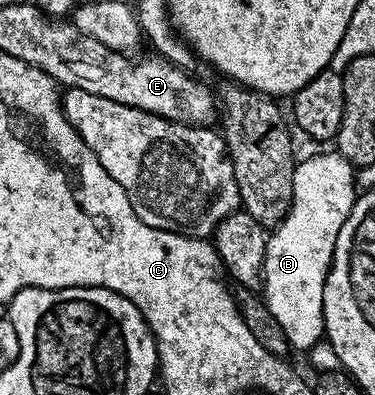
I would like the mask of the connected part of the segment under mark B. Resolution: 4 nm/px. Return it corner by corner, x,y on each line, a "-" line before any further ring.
337,151
297,162
292,207
267,238
262,293
293,350
308,351
323,338
325,277
338,233
358,198
355,172
352,163

